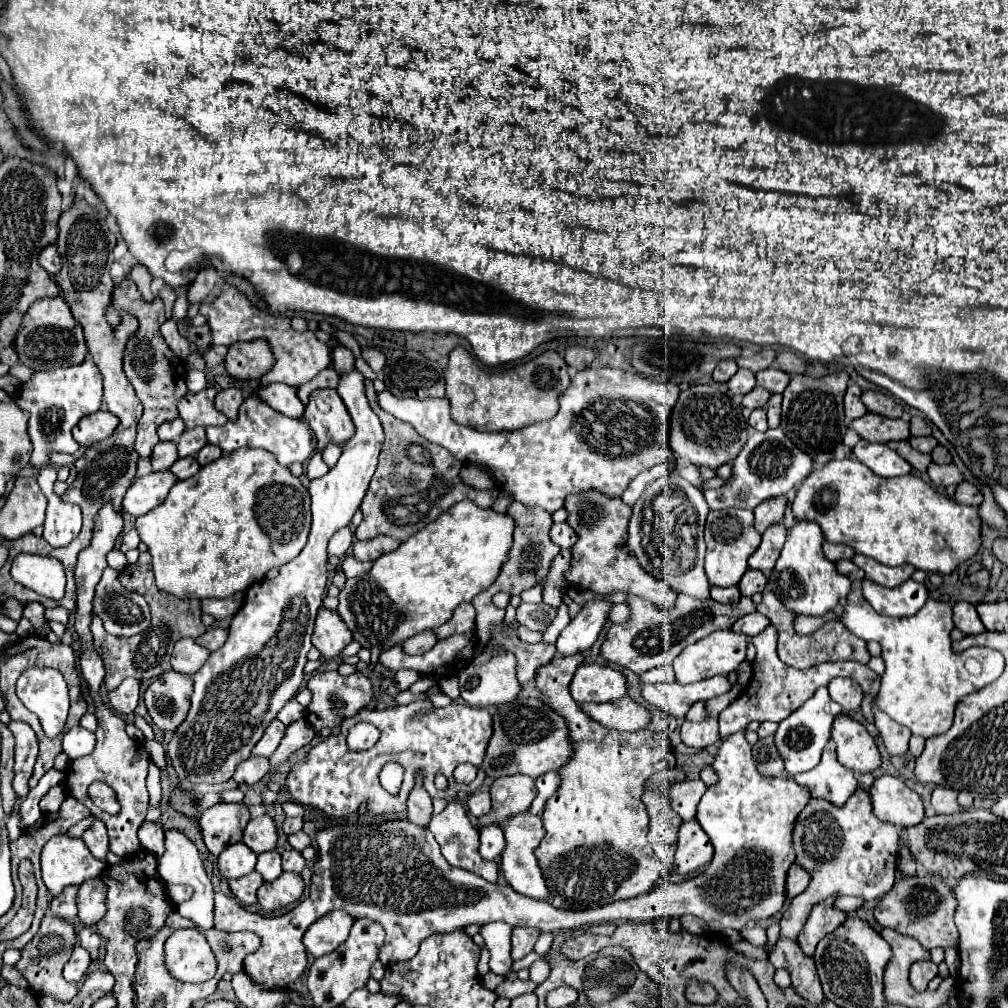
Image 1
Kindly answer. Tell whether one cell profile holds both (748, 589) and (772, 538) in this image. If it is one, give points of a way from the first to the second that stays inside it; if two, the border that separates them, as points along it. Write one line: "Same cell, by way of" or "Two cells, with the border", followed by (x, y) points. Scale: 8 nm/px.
Two cells, with the border (748, 568), (762, 571), (763, 573), (765, 573), (766, 576), (768, 576)

